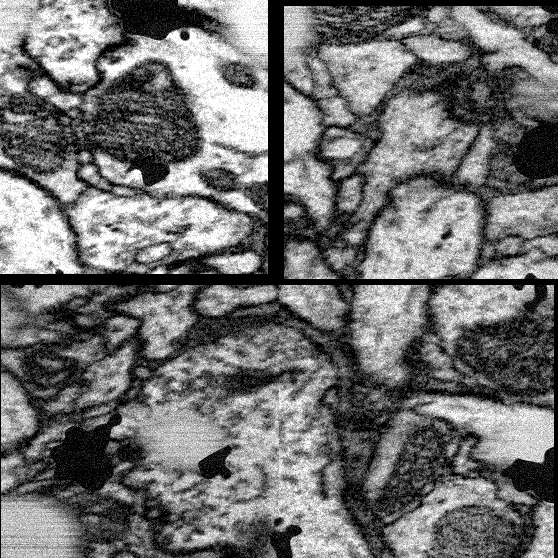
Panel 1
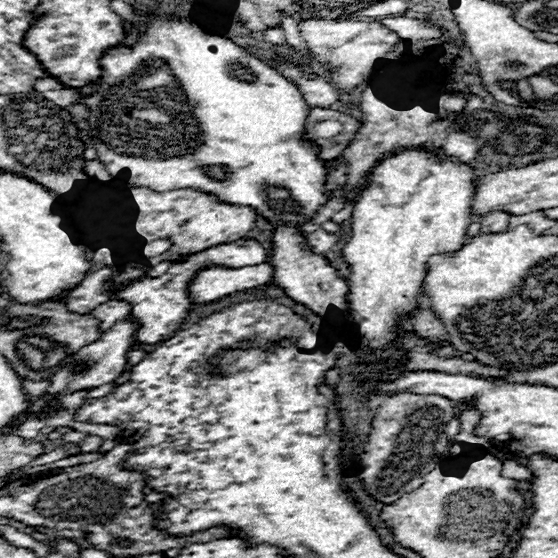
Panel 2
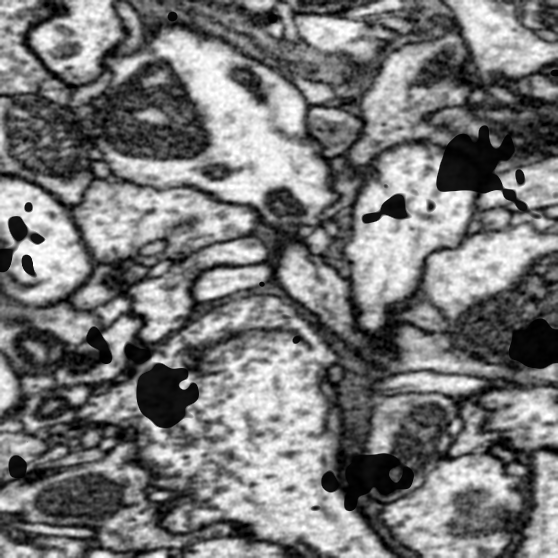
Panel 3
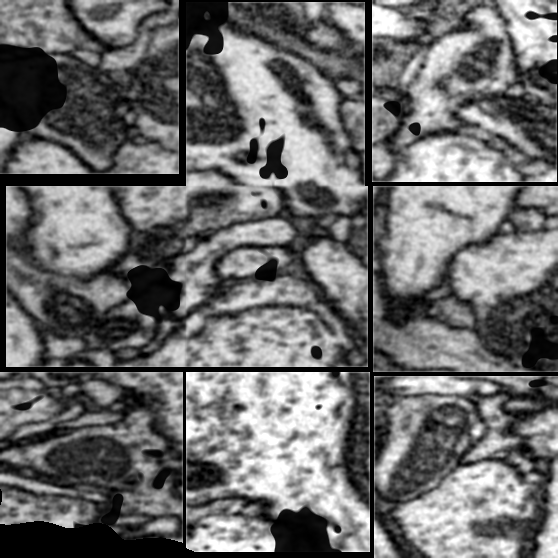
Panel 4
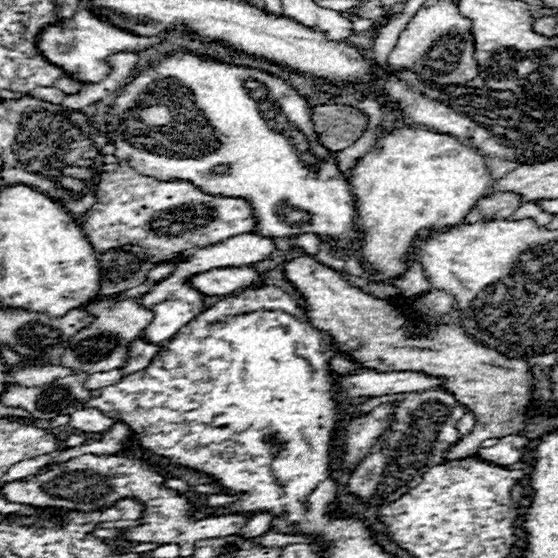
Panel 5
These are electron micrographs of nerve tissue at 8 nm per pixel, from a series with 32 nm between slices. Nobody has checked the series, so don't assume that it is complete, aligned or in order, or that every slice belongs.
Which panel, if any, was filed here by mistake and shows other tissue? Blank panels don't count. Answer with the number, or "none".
none

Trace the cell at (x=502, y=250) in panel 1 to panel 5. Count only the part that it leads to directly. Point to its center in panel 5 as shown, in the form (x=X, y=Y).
(x=503, y=206)

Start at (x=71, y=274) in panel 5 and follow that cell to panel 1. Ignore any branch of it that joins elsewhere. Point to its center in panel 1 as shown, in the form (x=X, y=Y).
(x=37, y=251)

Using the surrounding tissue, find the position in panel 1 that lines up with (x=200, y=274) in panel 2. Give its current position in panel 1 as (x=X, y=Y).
(x=209, y=290)

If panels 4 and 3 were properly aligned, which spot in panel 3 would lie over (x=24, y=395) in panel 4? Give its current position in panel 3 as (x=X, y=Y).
(x=11, y=436)

